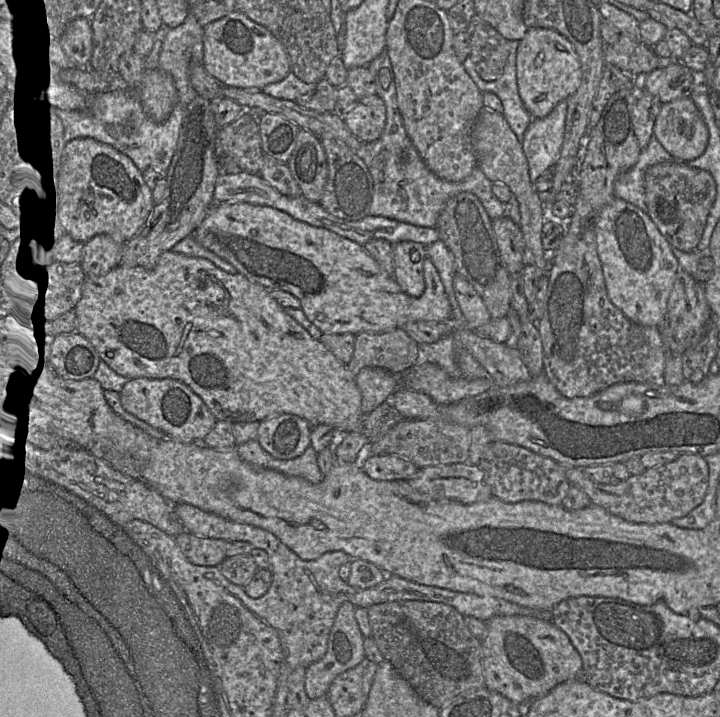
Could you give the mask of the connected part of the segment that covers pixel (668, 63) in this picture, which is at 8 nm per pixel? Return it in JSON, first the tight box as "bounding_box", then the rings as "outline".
{"bounding_box":[643,58,694,104],"outline":[[[661,58],[661,59],[667,59],[667,60],[662,60],[661,66],[658,67],[657,69],[653,70],[647,75],[646,83],[645,83],[645,89],[643,91],[649,92],[650,94],[656,96],[662,104],[665,104],[667,102],[680,99],[680,98],[685,98],[685,97],[690,97],[694,90],[694,78],[692,76],[692,70],[690,70],[683,62],[675,61],[672,60],[671,58]]]}

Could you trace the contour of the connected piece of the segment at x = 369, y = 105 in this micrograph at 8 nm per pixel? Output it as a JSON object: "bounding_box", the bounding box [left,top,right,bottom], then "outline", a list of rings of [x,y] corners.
{"bounding_box":[343,96,386,143],"outline":[[[379,96],[360,100],[344,115],[343,120],[348,129],[362,143],[377,140],[386,124],[386,106]]]}

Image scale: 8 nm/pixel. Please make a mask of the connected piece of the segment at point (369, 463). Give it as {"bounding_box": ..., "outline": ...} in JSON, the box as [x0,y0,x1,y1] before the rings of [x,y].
{"bounding_box":[362,455,420,481],"outline":[[[398,455],[370,456],[362,464],[363,471],[377,481],[409,480],[420,469]]]}

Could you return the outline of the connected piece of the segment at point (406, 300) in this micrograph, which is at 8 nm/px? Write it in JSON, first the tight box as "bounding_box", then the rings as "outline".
{"bounding_box":[193,203,452,335],"outline":[[[213,203],[193,238],[204,248],[232,264],[237,272],[268,290],[281,290],[298,298],[307,319],[322,333],[357,335],[402,329],[413,321],[449,322],[452,308],[439,274],[426,257],[423,261],[425,290],[419,298],[404,293],[360,244],[325,228],[311,226],[281,210],[249,203]]]}

